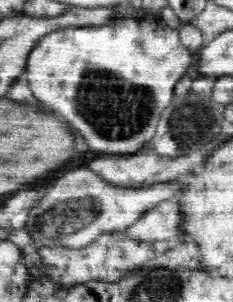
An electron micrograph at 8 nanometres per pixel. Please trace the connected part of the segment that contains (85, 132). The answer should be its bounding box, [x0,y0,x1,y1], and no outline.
[26,20,193,155]

